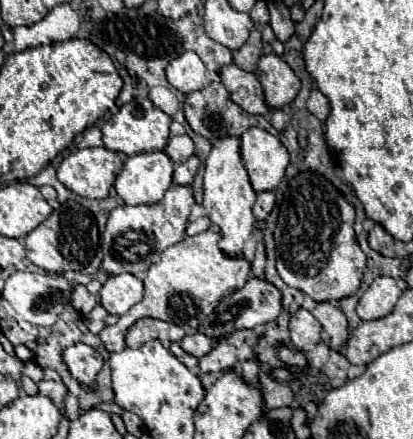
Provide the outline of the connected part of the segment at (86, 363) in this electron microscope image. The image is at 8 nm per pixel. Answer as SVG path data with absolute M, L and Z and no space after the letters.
M79 342L66 348L62 356L72 376L76 376L80 384L95 384L95 378L103 366L103 359L93 348Z

